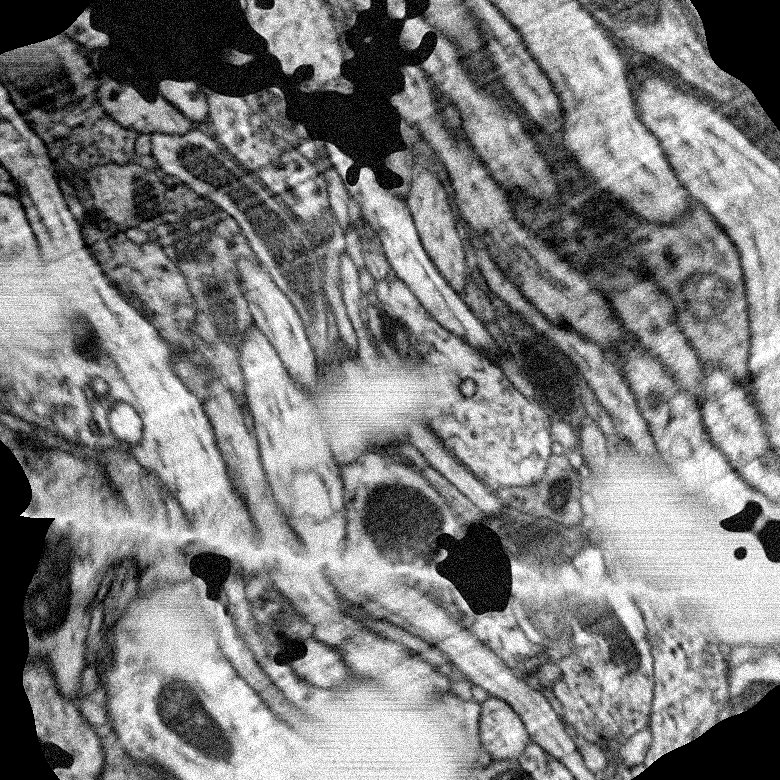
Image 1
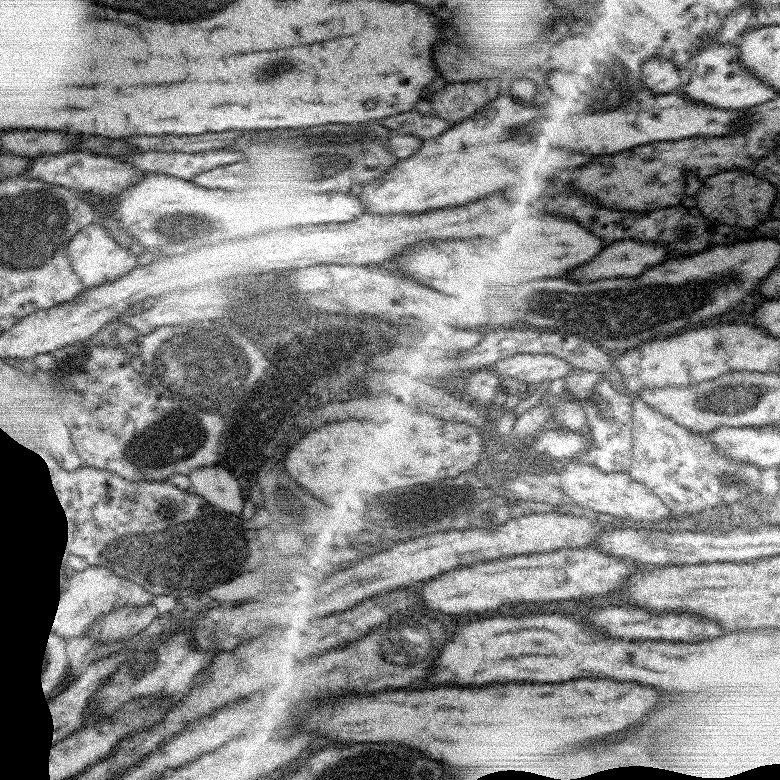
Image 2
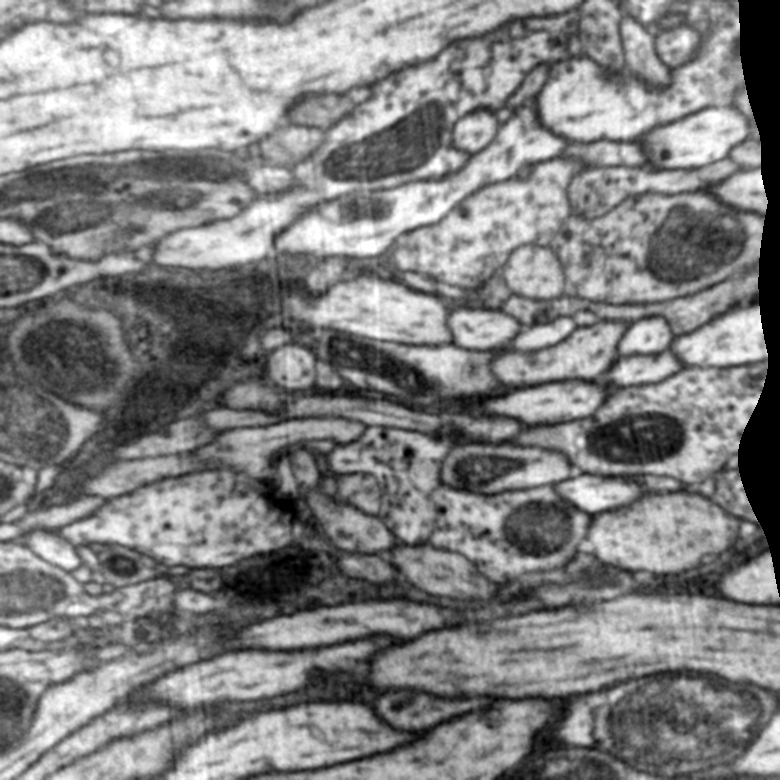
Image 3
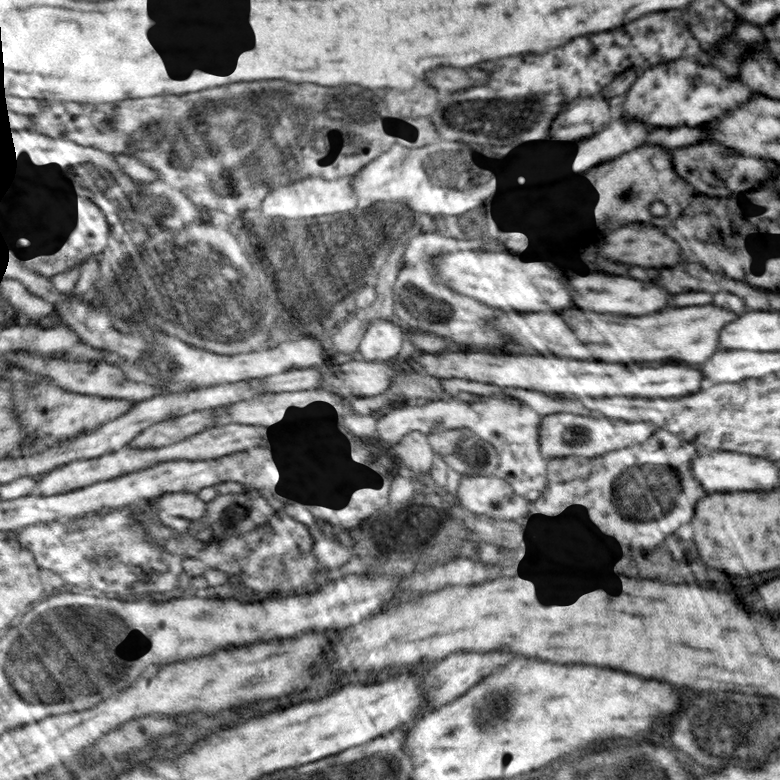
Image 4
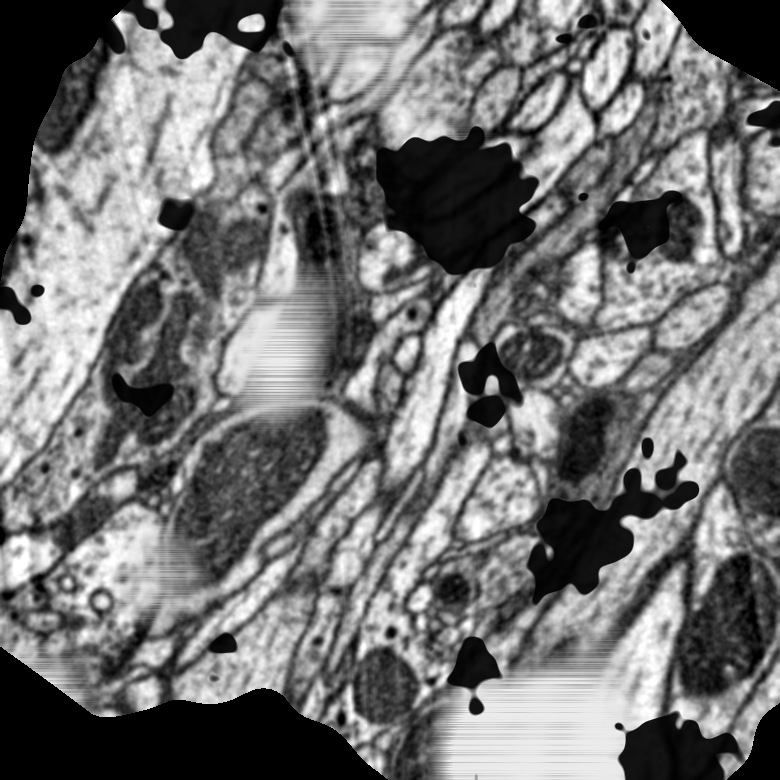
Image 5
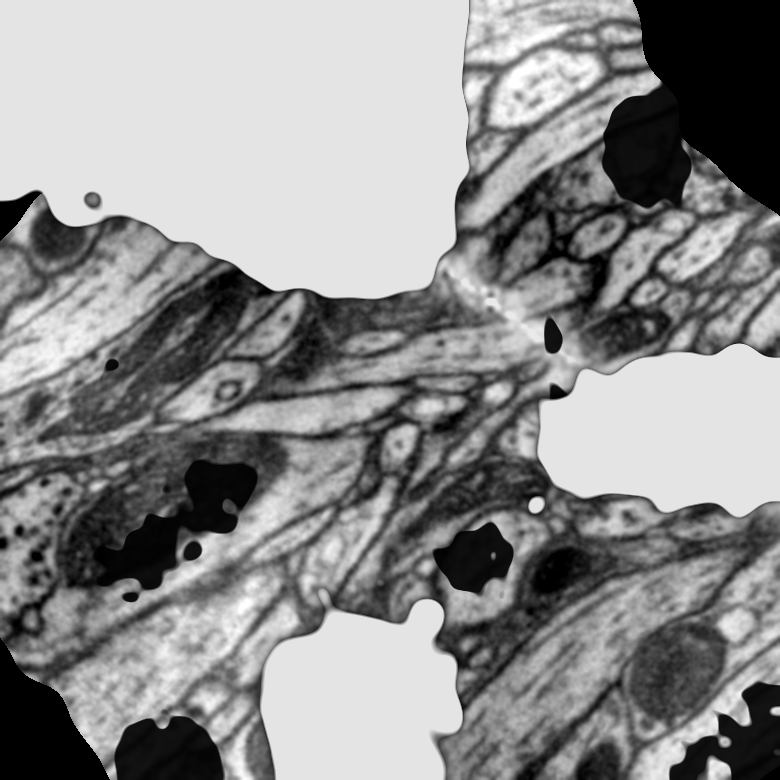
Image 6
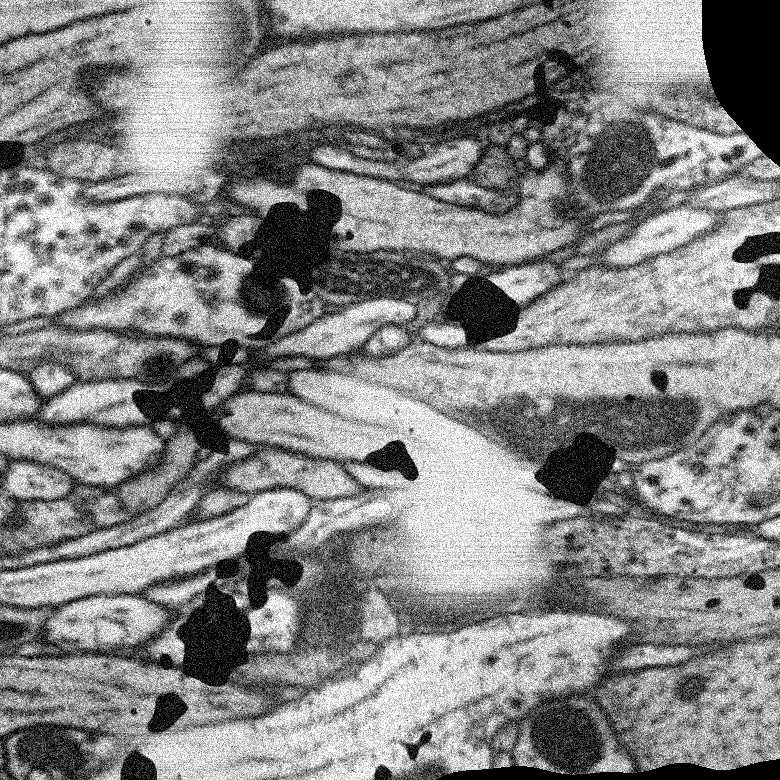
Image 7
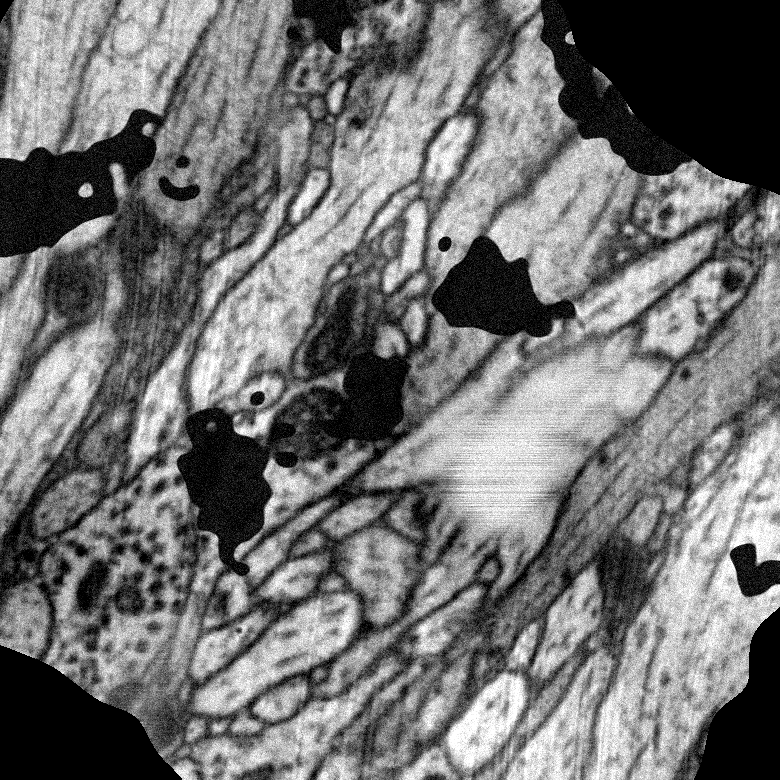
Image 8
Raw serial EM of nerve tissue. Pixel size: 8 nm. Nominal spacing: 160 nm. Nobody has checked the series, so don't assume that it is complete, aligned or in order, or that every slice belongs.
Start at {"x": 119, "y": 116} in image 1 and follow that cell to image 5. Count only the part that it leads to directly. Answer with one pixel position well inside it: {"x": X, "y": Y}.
{"x": 570, "y": 132}

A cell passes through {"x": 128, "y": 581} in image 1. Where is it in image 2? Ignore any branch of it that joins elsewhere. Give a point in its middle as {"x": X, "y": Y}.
{"x": 456, "y": 65}

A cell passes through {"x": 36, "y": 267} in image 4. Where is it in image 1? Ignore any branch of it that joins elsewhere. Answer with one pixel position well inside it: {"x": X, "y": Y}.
{"x": 504, "y": 734}

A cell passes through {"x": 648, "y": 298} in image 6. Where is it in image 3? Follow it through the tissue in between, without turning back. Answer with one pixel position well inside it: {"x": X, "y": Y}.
{"x": 631, "y": 371}

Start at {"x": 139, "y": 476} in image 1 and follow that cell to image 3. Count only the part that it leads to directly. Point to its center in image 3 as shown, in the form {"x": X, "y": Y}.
{"x": 288, "y": 146}

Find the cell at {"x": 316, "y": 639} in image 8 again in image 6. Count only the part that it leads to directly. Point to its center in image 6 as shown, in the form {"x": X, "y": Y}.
{"x": 558, "y": 282}

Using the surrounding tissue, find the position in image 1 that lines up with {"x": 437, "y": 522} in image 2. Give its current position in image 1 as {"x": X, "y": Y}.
{"x": 552, "y": 347}

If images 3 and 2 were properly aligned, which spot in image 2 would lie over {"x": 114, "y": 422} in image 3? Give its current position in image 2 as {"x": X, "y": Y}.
{"x": 299, "y": 360}

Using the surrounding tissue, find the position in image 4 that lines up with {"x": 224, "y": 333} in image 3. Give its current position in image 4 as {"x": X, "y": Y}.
{"x": 319, "y": 296}

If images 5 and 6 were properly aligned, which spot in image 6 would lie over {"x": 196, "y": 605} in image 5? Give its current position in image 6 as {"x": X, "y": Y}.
{"x": 96, "y": 598}

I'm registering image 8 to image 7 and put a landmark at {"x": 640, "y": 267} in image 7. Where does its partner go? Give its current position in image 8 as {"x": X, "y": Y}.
{"x": 498, "y": 89}

